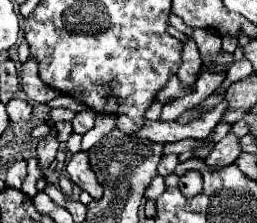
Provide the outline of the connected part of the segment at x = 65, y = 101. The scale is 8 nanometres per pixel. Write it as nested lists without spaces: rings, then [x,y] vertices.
[[[61,95],[61,97],[57,97],[57,99],[53,99],[51,103],[49,103],[49,107],[67,107],[67,109],[73,109],[73,111],[87,111],[87,107],[83,105],[83,103],[79,103],[79,101],[75,101],[73,97],[69,97],[69,95]]]

